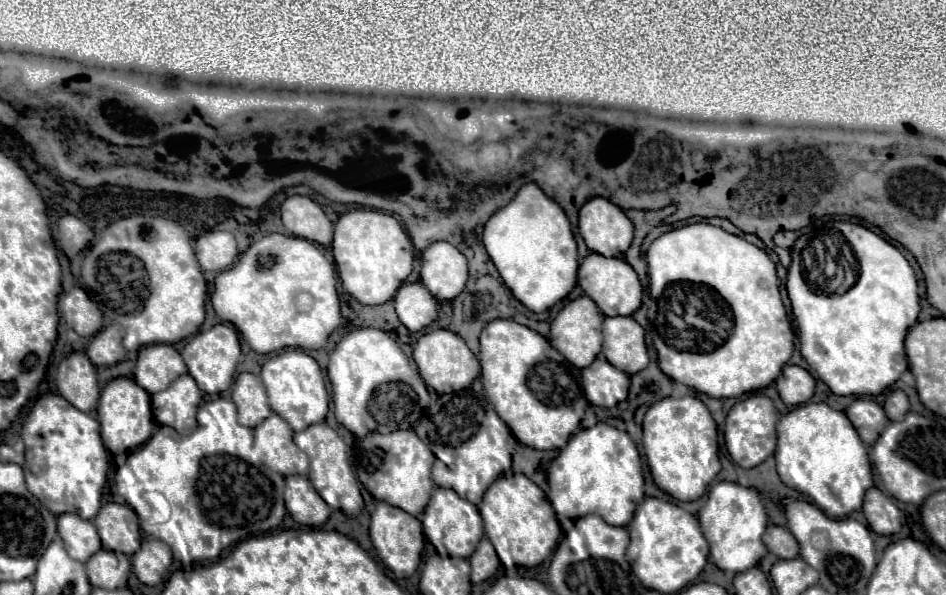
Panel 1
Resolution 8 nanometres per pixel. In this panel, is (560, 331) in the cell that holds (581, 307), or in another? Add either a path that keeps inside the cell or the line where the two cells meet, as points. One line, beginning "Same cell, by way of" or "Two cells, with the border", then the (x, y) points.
Same cell, by way of (559, 327)

